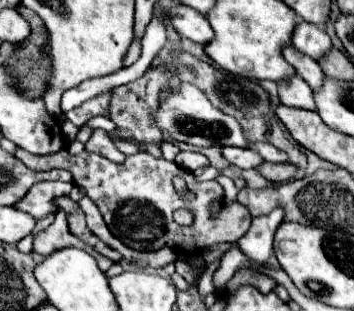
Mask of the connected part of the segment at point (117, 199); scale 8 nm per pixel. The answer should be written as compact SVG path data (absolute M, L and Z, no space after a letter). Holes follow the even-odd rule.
M16 149L16 157L22 159L24 165L28 165L30 169L34 171L50 171L50 169L66 169L72 173L72 179L74 179L74 185L78 187L84 187L86 195L98 205L110 233L114 237L118 237L122 243L126 243L126 247L130 249L136 249L136 251L158 251L160 247L172 247L178 255L190 255L190 253L196 253L196 251L202 251L204 247L210 247L210 245L216 245L216 243L236 243L250 227L252 223L252 215L248 213L246 207L242 207L240 203L232 203L230 207L224 207L216 213L216 217L210 215L208 211L208 203L216 199L216 195L224 195L224 189L216 183L216 181L204 181L204 183L198 183L194 181L194 175L182 167L178 167L176 163L170 163L166 159L156 159L152 157L150 153L138 153L138 155L130 155L126 157L124 163L116 165L112 161L108 161L106 157L102 155L96 155L96 153L88 153L88 151L82 151L80 155L70 155L66 149L58 151L58 155L30 155L28 151L22 151L22 149ZM174 177L184 177L184 181L188 181L188 189L192 189L196 193L196 199L186 203L178 197L174 185L172 185L172 179ZM176 209L190 209L194 213L194 221L192 225L188 227L182 227L174 221L172 213Z

